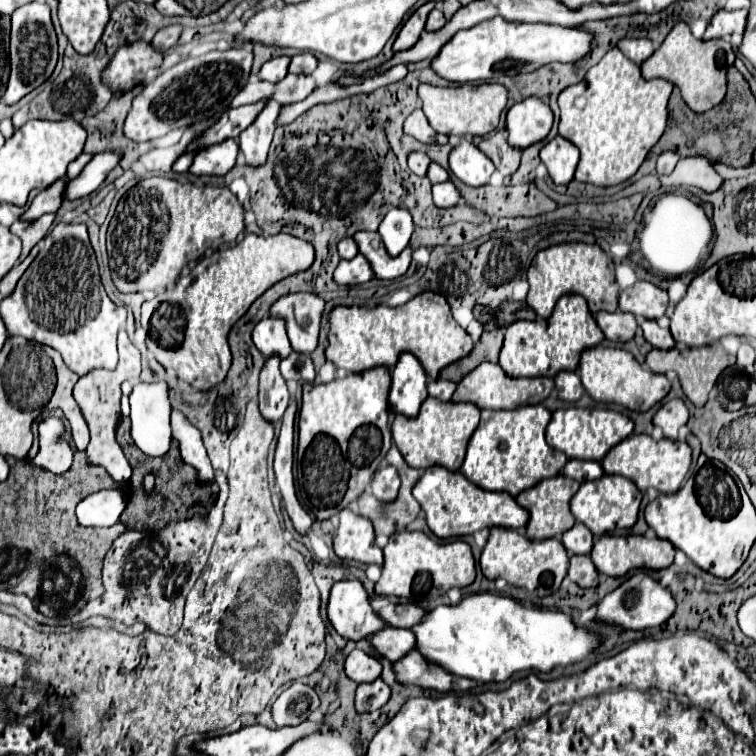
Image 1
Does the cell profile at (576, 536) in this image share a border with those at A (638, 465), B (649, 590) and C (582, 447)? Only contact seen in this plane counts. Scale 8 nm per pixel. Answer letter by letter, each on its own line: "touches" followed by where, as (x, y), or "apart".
A: apart
B: apart
C: apart

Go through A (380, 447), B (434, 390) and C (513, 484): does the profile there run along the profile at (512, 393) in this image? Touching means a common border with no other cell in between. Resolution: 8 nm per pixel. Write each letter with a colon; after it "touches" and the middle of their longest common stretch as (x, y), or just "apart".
A: apart
B: touches (454, 391)
C: touches (511, 409)

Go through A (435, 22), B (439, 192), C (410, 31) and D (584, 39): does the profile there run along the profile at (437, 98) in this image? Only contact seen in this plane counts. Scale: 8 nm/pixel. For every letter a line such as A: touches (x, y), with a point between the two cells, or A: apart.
A: apart
B: apart
C: apart
D: touches (475, 82)

